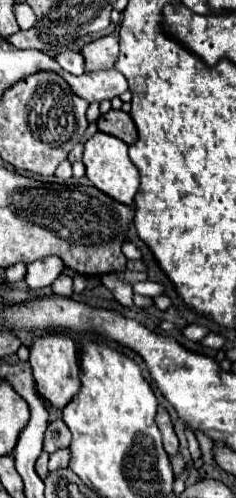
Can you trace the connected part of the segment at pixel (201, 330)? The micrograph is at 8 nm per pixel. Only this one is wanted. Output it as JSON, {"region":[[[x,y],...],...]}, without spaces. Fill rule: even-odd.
{"region":[[[191,324],[183,330],[183,334],[189,338],[189,340],[203,340],[207,334],[209,334],[209,328],[207,326],[199,326],[199,324]]]}

